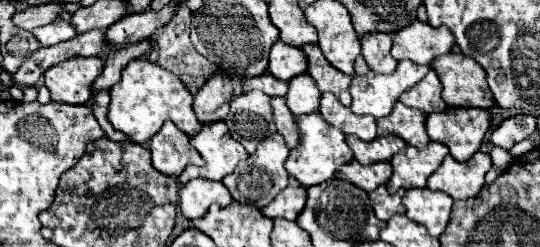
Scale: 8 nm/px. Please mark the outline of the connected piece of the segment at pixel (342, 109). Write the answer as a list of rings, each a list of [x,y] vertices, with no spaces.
[[[333,93],[321,95],[319,113],[329,125],[341,129],[345,135],[355,135],[363,141],[373,141],[377,137],[373,115],[355,115],[349,107],[341,105]]]

